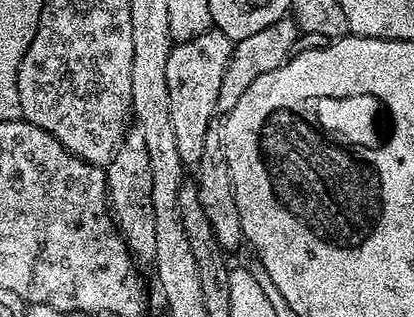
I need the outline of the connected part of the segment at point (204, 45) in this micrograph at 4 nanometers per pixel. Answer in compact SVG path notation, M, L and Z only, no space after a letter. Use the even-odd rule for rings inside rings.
M211 27L204 35L196 35L196 39L177 42L168 55L168 67L166 68L168 103L172 107L172 128L176 134L176 148L180 151L183 166L197 166L207 156L206 136L210 133L210 120L213 119L214 113L219 112L220 82L223 81L224 71L230 62L231 48L232 42L228 39L228 35L224 35L219 29Z

